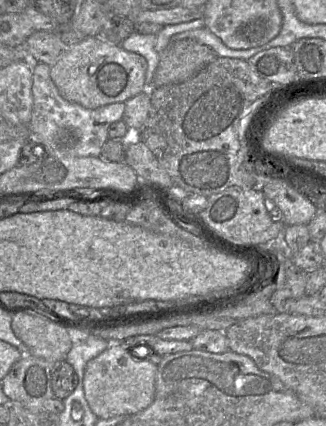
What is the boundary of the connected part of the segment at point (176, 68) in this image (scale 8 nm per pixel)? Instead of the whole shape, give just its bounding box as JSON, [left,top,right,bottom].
[149,35,218,89]

